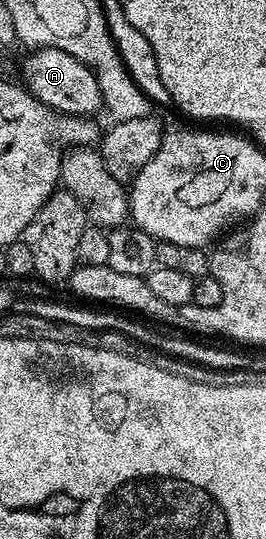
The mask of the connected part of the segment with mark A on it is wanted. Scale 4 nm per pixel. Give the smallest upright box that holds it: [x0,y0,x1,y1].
[21,47,103,117]

